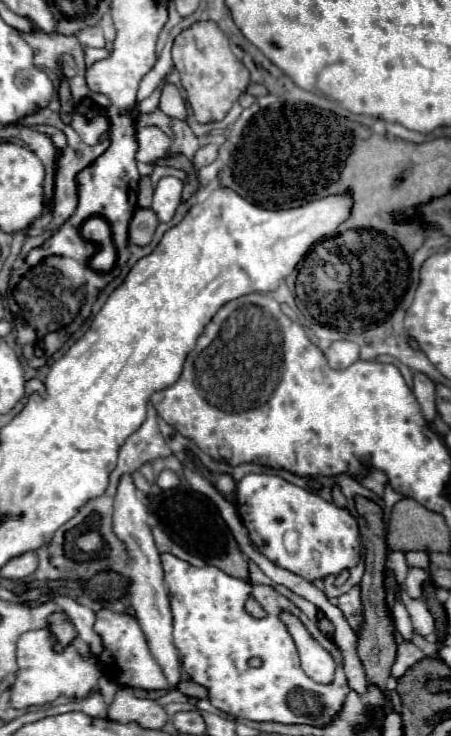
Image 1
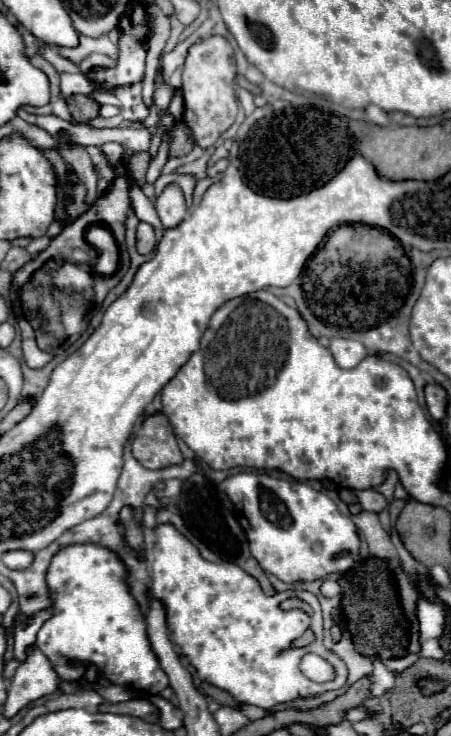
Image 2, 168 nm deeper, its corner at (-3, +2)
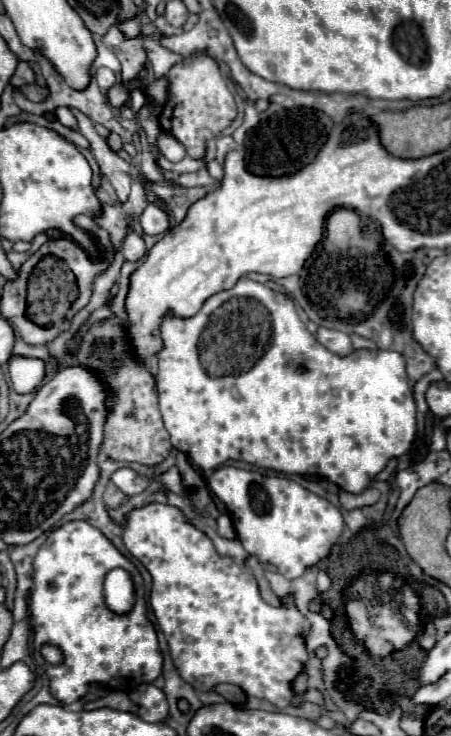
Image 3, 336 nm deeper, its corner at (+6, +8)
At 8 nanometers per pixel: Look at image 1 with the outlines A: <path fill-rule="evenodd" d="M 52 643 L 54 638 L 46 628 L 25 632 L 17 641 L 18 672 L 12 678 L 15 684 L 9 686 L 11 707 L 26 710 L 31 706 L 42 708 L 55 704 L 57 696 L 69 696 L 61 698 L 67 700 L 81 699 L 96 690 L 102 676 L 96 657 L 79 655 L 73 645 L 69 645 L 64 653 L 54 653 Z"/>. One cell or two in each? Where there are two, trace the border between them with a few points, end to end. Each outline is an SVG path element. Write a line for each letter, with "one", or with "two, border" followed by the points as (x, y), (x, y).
A: one

